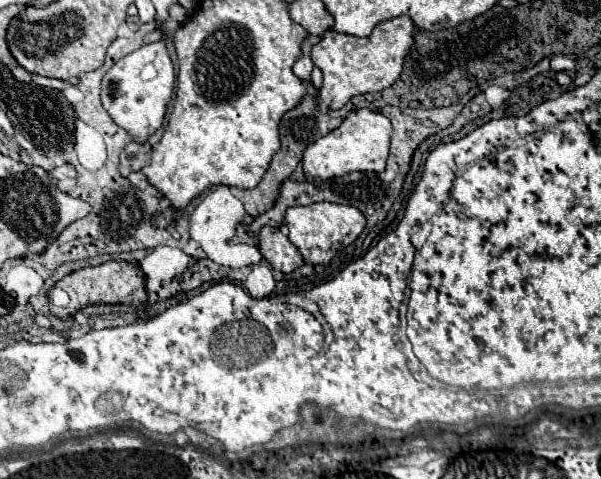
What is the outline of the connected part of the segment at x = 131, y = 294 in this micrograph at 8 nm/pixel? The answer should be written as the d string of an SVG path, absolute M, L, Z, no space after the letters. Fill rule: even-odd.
M107 260L105 264L99 264L99 266L89 266L89 268L81 268L81 270L75 270L71 274L67 274L65 278L61 278L57 282L59 288L63 288L71 302L67 308L55 308L51 306L51 312L59 318L67 318L67 316L73 316L79 308L87 306L87 304L99 304L99 302L105 302L105 304L143 304L147 302L147 292L145 292L145 274L139 266L133 266L125 260Z

